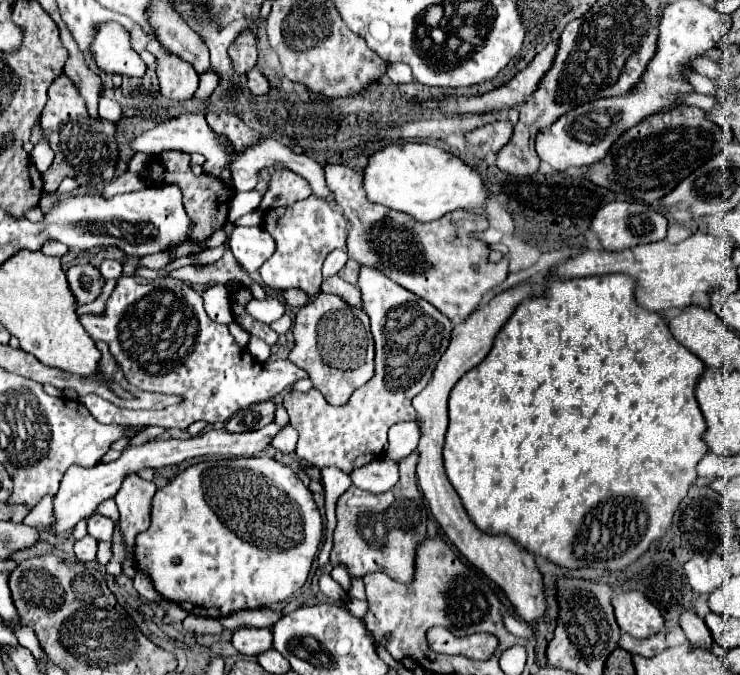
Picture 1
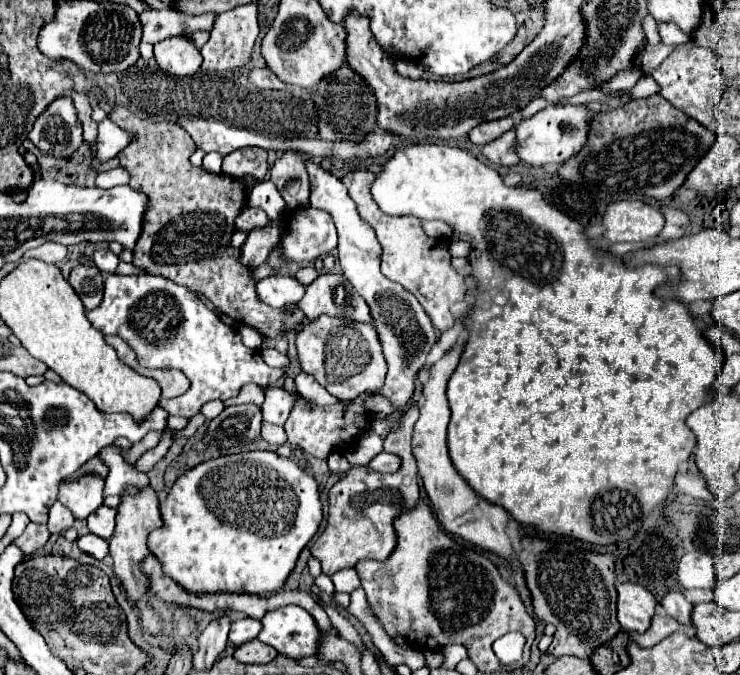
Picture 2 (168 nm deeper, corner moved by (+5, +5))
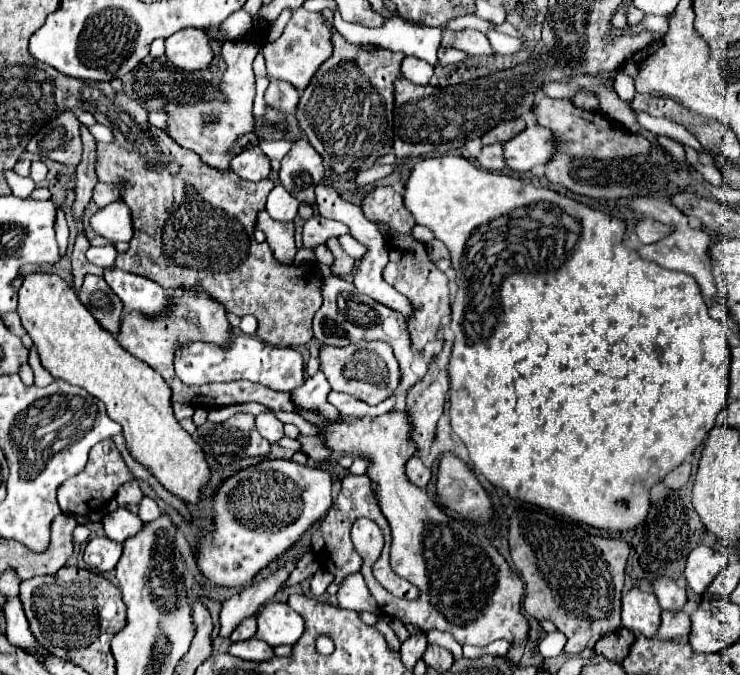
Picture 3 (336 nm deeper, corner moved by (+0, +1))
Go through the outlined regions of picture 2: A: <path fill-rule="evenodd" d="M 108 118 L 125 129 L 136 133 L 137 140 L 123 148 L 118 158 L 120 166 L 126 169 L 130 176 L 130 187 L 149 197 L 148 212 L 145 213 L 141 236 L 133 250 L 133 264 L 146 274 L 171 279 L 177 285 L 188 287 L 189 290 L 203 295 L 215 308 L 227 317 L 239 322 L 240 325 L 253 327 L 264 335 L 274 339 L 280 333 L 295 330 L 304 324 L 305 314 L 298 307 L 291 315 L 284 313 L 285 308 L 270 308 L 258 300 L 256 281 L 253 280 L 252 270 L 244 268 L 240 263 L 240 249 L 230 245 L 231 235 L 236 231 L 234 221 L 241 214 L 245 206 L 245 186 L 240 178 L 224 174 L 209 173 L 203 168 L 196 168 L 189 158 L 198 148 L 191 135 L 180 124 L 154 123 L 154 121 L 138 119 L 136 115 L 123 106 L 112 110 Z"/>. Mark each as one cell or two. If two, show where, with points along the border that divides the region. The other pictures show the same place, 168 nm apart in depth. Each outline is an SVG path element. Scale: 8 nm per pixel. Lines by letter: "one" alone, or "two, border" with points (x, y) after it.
A: one

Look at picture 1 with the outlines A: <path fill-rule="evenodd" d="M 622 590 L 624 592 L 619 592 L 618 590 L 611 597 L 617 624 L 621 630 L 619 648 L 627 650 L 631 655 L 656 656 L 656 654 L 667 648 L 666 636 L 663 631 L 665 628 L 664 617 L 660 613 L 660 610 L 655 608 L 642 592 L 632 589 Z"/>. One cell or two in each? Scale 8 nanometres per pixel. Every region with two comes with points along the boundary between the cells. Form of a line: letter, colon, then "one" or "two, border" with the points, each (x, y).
A: two, border (662, 631), (658, 630), (645, 638), (633, 637), (625, 632), (621, 633)

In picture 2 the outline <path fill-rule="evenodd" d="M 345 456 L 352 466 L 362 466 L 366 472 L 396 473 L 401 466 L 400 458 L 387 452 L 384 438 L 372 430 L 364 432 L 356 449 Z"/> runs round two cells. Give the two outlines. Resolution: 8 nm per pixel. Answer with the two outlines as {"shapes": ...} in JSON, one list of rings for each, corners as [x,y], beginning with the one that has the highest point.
{"shapes":[[[[369,430],[364,432],[364,436],[360,437],[355,450],[348,452],[346,458],[352,466],[365,466],[378,452],[386,449],[384,438],[379,437],[375,431]]],[[[378,452],[369,462],[363,466],[366,472],[378,472],[382,474],[396,473],[401,466],[401,460],[397,455],[387,452]]]]}

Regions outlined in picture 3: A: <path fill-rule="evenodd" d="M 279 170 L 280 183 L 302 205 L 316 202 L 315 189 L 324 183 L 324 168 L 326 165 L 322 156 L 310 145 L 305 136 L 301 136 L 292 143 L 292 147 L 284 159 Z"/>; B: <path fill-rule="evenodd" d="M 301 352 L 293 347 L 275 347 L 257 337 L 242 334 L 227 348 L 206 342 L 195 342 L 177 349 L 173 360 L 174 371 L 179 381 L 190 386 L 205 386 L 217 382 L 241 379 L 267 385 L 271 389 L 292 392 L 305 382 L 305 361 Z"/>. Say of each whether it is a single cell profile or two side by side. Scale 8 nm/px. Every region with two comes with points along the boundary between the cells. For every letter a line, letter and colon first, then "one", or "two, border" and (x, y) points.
A: one
B: one

